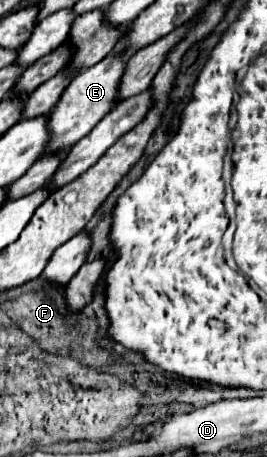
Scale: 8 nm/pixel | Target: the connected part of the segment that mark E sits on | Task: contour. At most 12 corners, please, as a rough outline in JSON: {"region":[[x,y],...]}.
{"region":[[114,49],[50,111],[48,153],[86,137],[116,105],[126,57]]}

